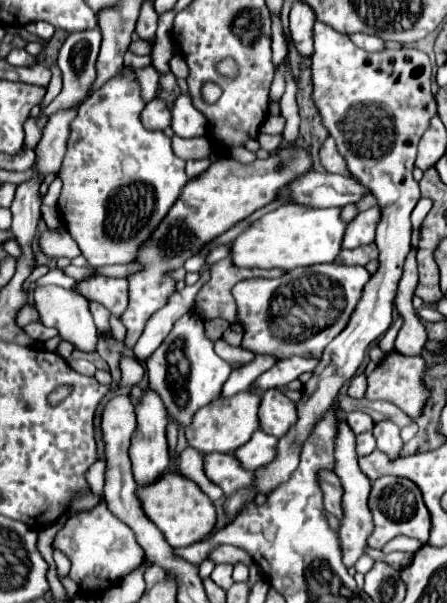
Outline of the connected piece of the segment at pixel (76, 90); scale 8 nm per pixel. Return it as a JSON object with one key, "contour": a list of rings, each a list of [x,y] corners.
{"contour":[[[75,32],[75,34],[69,34],[69,36],[71,38],[67,38],[65,44],[61,46],[59,60],[57,60],[57,64],[59,64],[59,68],[63,72],[63,90],[59,92],[59,96],[47,108],[43,108],[43,114],[47,118],[57,114],[59,110],[71,110],[71,108],[79,106],[83,100],[87,100],[91,90],[93,90],[95,78],[97,78],[95,62],[97,62],[97,56],[99,56],[101,32]]]}

